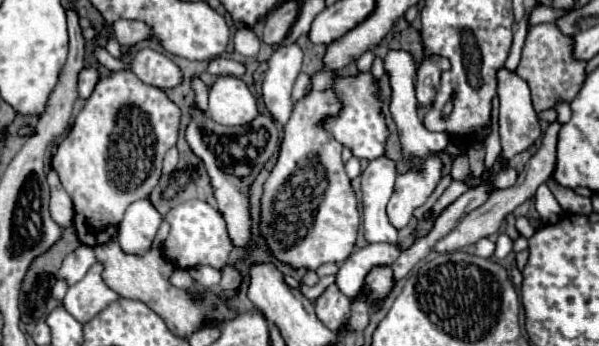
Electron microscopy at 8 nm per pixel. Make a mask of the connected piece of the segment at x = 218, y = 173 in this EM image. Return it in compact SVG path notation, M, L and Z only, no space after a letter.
M192 107L192 121L186 129L186 141L190 149L204 161L208 175L212 177L212 187L216 189L216 199L222 217L226 219L228 233L234 245L248 245L250 239L250 211L248 211L248 185L254 181L264 163L280 147L278 131L272 117L258 115L254 123L244 127L224 127L214 123L200 109Z

